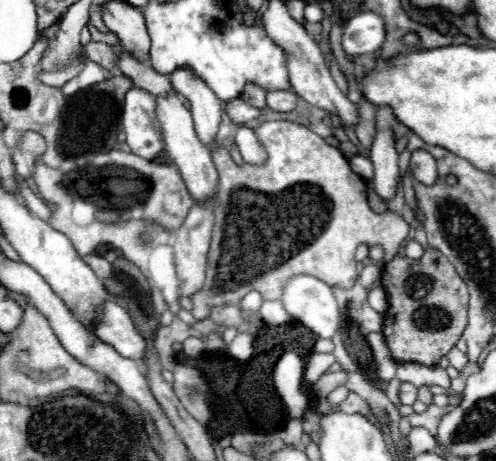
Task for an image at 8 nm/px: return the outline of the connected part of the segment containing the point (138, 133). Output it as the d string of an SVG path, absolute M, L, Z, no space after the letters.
M132 87L126 93L122 127L134 155L152 161L164 151L164 137L160 133L160 123L156 121L156 99L148 91Z

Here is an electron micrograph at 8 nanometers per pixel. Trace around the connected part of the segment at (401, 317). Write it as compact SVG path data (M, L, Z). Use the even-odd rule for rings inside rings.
M428 247L420 259L396 255L384 265L382 287L390 297L382 333L392 359L436 367L456 345L468 323L468 289L454 265L434 247Z

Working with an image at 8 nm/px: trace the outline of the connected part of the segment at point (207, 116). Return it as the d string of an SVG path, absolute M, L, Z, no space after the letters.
M178 67L168 75L168 79L172 87L190 101L190 109L194 115L194 125L200 141L206 147L214 147L216 145L214 135L218 131L220 115L222 115L220 99L190 67Z

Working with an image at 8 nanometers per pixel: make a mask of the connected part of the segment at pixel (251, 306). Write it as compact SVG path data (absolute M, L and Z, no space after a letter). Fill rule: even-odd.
M250 291L244 299L242 299L242 303L240 303L240 307L242 309L248 309L248 311L258 311L260 309L260 305L262 305L262 295L258 293L258 291Z

